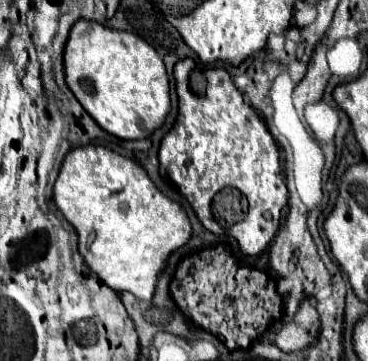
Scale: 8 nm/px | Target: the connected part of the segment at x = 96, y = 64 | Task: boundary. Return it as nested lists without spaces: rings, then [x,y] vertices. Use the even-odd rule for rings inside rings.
[[[77,20],[65,44],[65,80],[81,106],[109,134],[121,140],[149,138],[171,108],[169,78],[161,56],[131,32]]]

